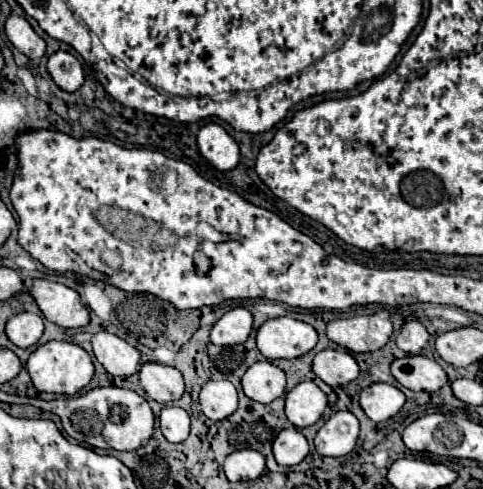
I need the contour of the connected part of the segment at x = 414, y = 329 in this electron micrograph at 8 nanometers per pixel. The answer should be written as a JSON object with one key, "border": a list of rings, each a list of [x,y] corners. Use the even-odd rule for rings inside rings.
{"border":[[[407,321],[397,333],[397,347],[409,355],[417,355],[429,341],[429,333],[423,323]]]}

